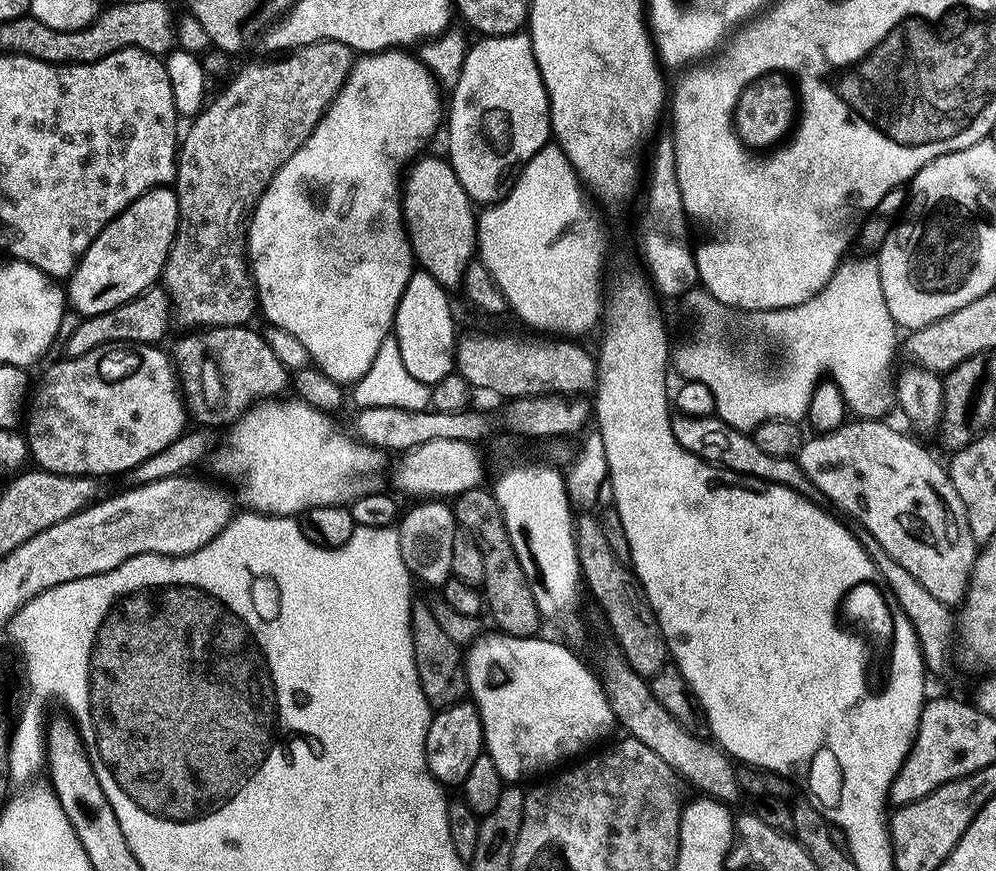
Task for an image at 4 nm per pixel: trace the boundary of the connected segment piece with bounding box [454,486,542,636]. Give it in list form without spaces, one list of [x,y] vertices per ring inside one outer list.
[[[487,487],[471,488],[461,492],[454,500],[456,522],[461,529],[467,531],[477,544],[482,554],[485,571],[482,583],[483,603],[486,612],[492,615],[497,629],[505,636],[535,636],[541,630],[542,617],[534,602],[534,594],[530,590],[530,582],[514,554],[514,546],[510,546],[510,534],[504,525],[504,515],[496,501],[495,491]]]

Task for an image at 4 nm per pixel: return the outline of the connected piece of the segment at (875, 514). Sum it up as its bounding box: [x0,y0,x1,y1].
[798,418,978,606]

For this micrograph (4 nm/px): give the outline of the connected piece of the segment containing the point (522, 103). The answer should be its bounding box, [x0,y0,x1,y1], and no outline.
[446,31,552,206]

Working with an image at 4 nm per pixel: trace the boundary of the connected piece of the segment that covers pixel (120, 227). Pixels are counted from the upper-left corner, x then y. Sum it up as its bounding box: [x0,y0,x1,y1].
[66,187,180,317]

